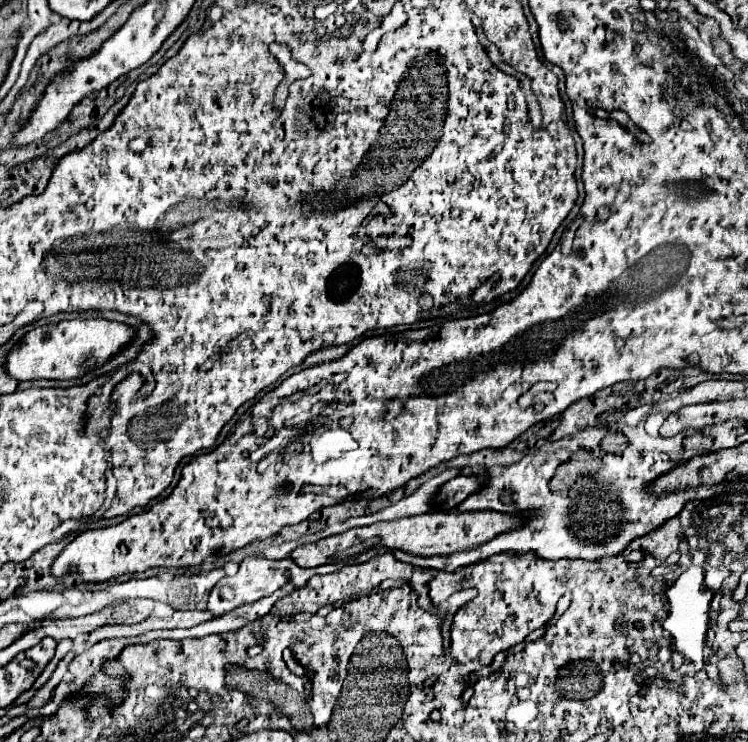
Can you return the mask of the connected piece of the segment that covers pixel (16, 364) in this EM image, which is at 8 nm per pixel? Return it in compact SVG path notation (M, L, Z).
M75 319L61 321L57 325L45 325L23 335L17 347L13 347L5 357L5 371L17 381L35 379L57 379L67 381L85 375L101 367L109 357L119 353L133 337L133 329L123 323L113 323L105 319Z

